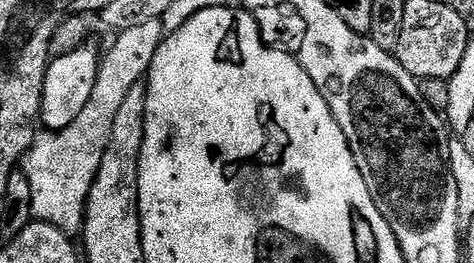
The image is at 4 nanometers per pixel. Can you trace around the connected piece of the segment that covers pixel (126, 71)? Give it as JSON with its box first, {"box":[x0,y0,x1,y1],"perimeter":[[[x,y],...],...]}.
{"box":[22,18,166,236],"perimeter":[[[159,18],[119,31],[113,37],[116,39],[108,54],[106,50],[103,55],[94,92],[86,108],[74,116],[74,124],[59,132],[37,133],[22,159],[22,172],[30,180],[32,217],[35,221],[49,222],[69,236],[83,231],[84,205],[88,202],[88,193],[108,147],[114,116],[118,116],[118,108],[122,108],[130,88],[141,85],[165,37],[166,31]]]}

